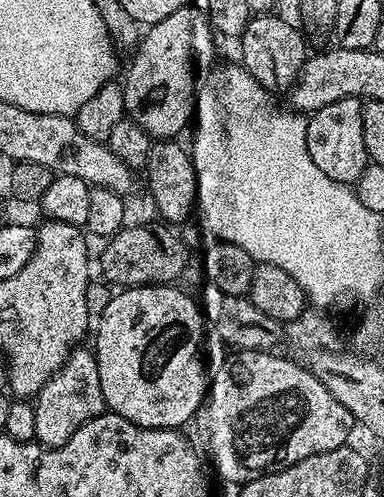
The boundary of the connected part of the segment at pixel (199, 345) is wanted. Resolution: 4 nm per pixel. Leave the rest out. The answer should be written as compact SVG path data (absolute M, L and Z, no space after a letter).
M142 285L142 286L132 286L130 288L120 289L118 292L112 293L111 299L109 300L109 304L105 308L105 312L103 314L98 315L97 325L93 330L93 338L95 334L95 346L93 345L93 353L95 355L95 359L97 360L97 372L101 376L101 392L103 393L103 405L106 407L108 411L112 414L116 414L117 416L121 416L125 420L129 420L133 424L137 424L138 426L144 426L146 430L174 430L176 428L183 428L183 425L190 423L192 419L194 419L195 415L199 413L199 408L203 404L204 398L207 396L207 392L209 389L209 369L207 370L207 362L203 359L203 328L205 330L205 321L204 317L200 311L200 303L190 298L187 294L182 294L174 285Z

